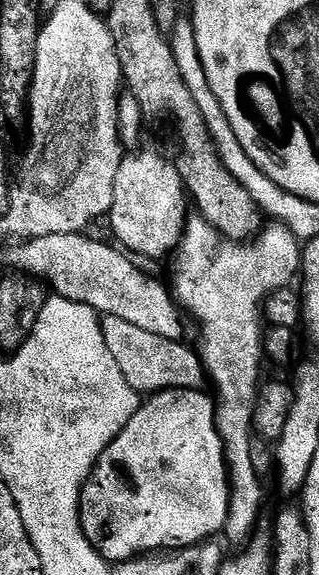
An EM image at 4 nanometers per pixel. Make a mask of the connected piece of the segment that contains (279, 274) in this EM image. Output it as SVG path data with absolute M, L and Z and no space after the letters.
M191 216L185 222L176 246L174 259L174 285L172 294L175 301L187 314L190 313L202 324L202 349L200 356L206 371L209 384L214 384L213 392L216 394L216 404L213 406L214 422L218 428L220 439L224 443L226 452L226 470L230 476L230 502L228 503L228 519L224 537L234 547L245 546L255 532L254 524L262 511L262 485L263 478L256 475L252 468L251 443L256 439L254 428L254 405L258 402L258 372L264 366L262 351L262 335L264 332L264 306L266 297L276 291L287 288L290 281L299 276L302 267L303 246L297 237L288 231L288 227L277 223L270 223L259 232L258 236L249 243L239 244L230 241L216 231L203 217Z

